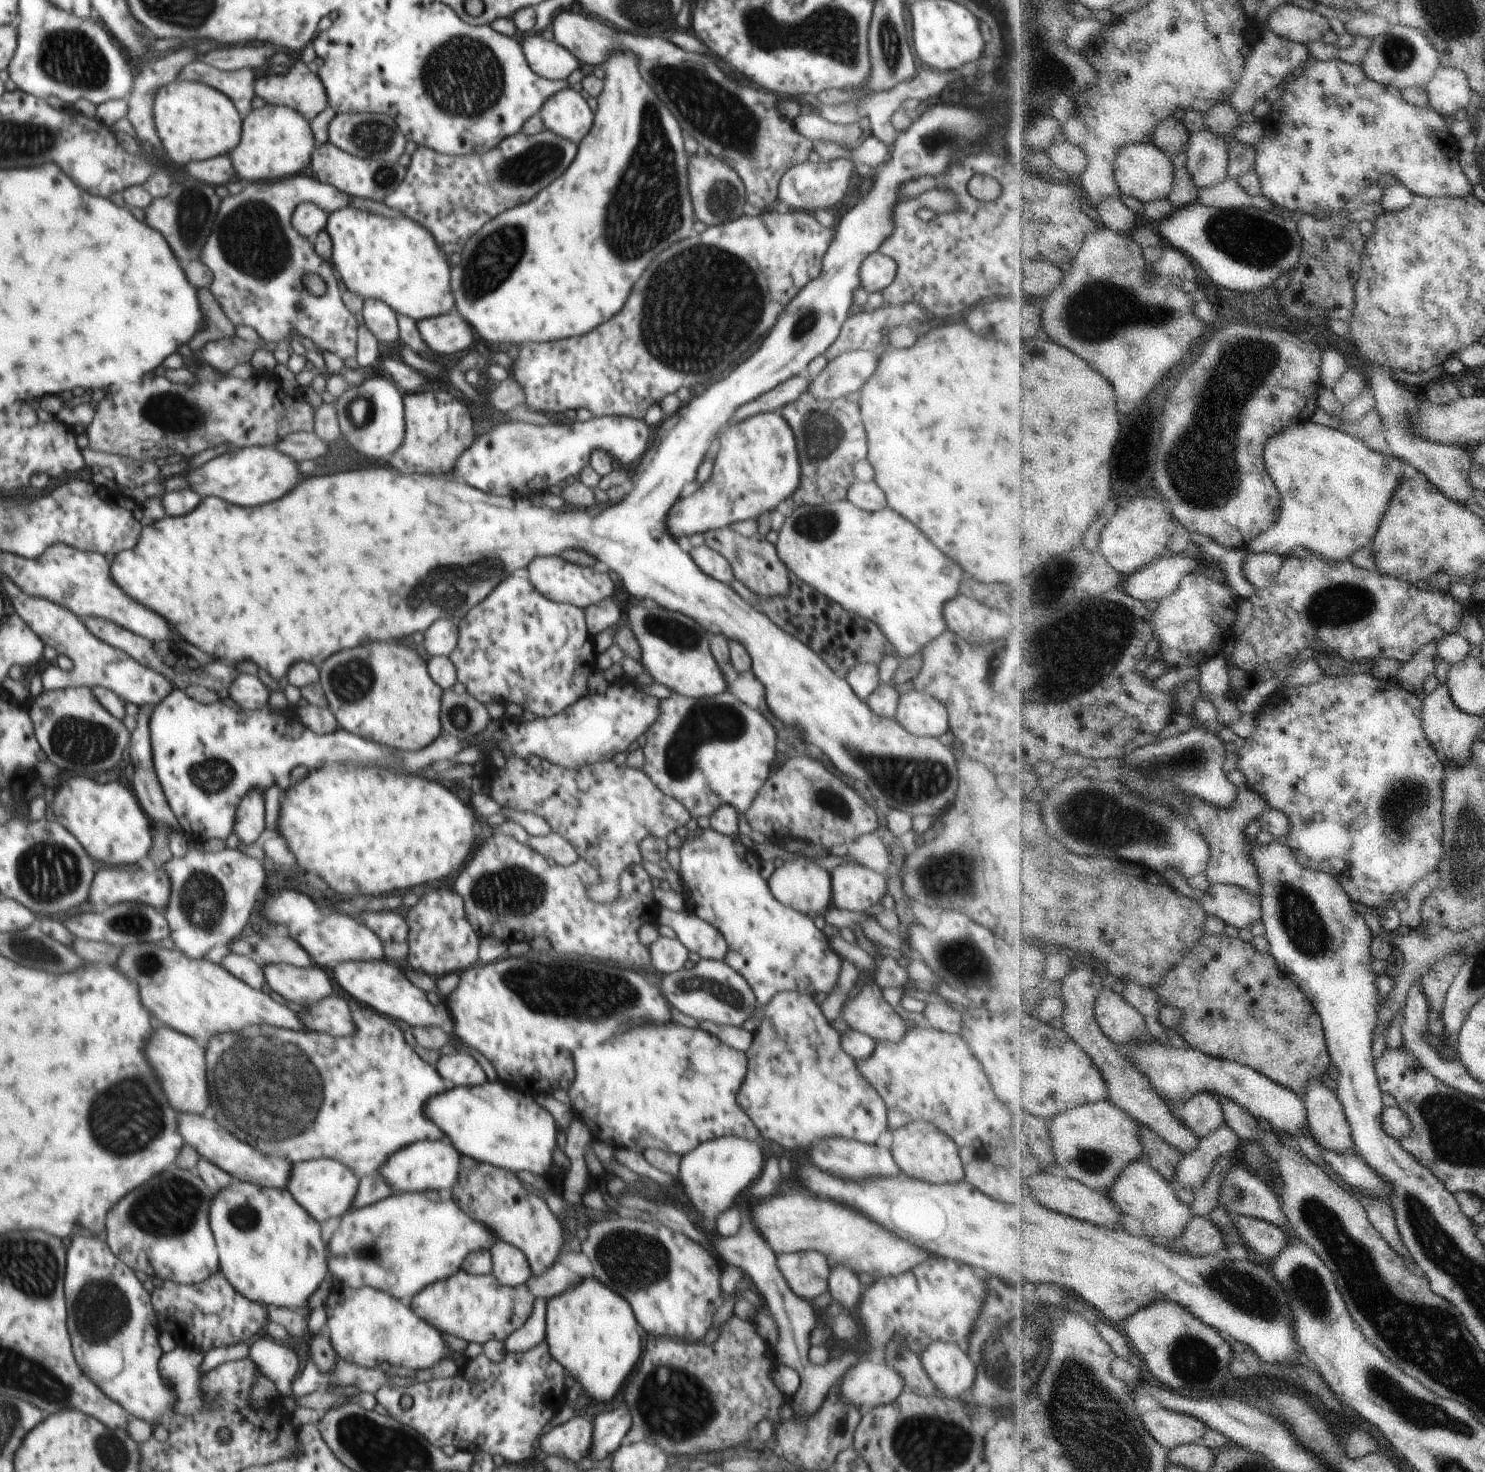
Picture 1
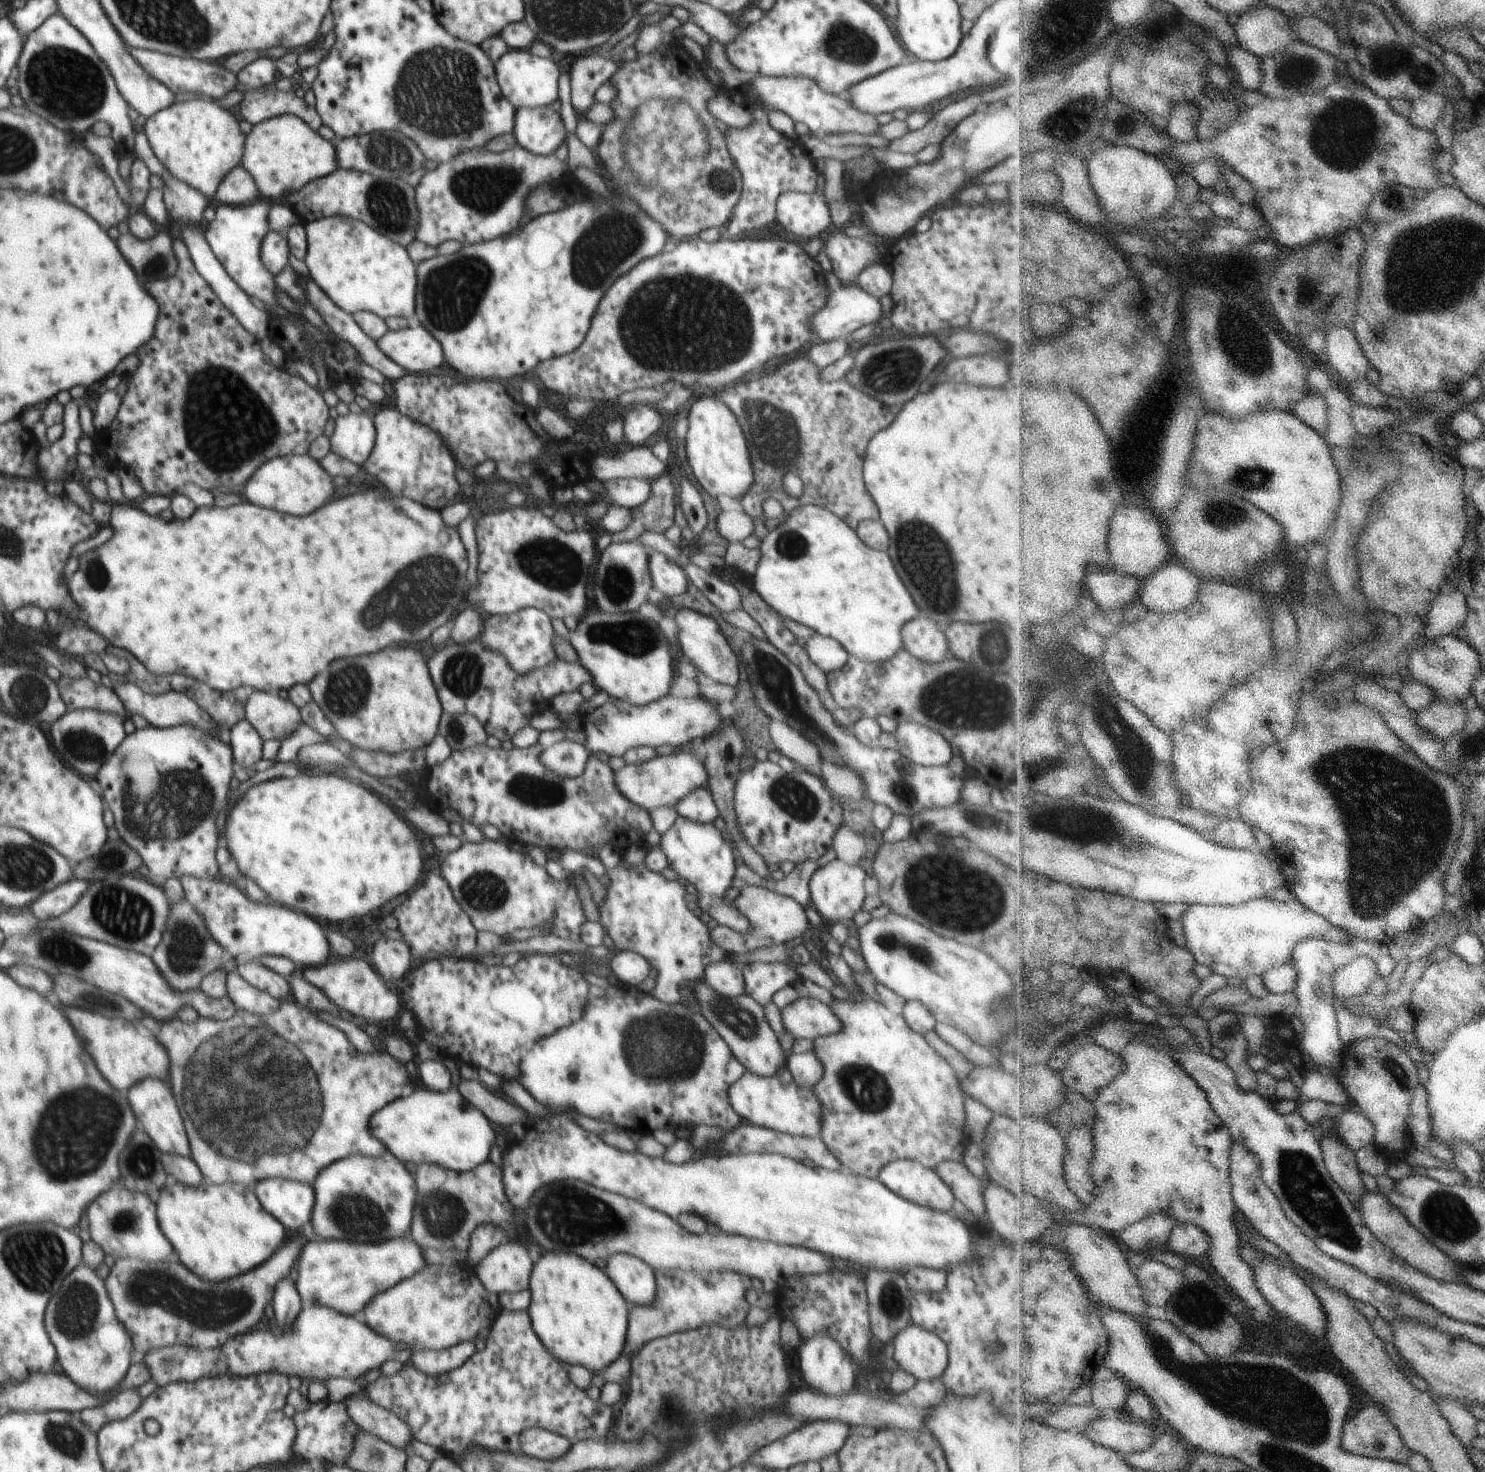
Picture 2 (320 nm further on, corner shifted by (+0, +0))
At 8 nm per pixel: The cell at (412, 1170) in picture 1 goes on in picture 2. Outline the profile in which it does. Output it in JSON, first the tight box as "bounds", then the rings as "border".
{"bounds":[311,1153,416,1245],"border":[[[390,1153],[367,1157],[353,1154],[325,1166],[314,1179],[315,1203],[311,1223],[318,1238],[325,1241],[348,1241],[360,1245],[375,1245],[410,1234],[416,1185],[410,1167],[396,1160]]]}

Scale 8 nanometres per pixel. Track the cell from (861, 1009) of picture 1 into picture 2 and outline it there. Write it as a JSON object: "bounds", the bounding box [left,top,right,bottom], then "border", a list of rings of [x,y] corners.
{"bounds":[781,998,841,1038],"border":[[[800,998],[781,1008],[781,1019],[784,1034],[792,1034],[794,1038],[825,1037],[839,1031],[841,1022],[833,1013],[830,1004]]]}

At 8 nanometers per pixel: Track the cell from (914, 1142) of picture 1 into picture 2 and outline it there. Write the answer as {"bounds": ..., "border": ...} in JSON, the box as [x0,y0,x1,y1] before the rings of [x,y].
{"bounds":[879,1159,955,1213],"border":[[[910,1159],[886,1163],[879,1181],[902,1198],[943,1213],[952,1212],[955,1196],[935,1170]]]}

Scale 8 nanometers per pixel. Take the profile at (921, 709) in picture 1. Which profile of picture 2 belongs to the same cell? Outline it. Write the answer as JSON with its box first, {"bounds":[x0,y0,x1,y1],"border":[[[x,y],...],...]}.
{"bounds":[895,721,952,767],"border":[[[906,721],[897,725],[895,738],[898,742],[897,751],[907,760],[914,760],[911,764],[923,767],[944,766],[952,760],[952,746],[944,736],[927,726],[919,725],[914,721]]]}

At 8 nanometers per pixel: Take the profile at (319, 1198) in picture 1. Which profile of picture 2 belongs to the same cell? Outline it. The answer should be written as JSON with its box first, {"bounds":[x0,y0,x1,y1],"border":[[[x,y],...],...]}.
{"bounds":[255,1177,314,1230],"border":[[[278,1177],[265,1178],[255,1184],[256,1198],[268,1214],[271,1214],[286,1230],[298,1230],[311,1221],[314,1208],[314,1189],[298,1181]]]}

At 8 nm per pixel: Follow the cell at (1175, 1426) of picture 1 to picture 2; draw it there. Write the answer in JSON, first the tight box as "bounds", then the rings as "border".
{"bounds":[1082,1415,1157,1454],"border":[[[1120,1415],[1100,1417],[1090,1423],[1082,1434],[1093,1439],[1094,1444],[1116,1449],[1122,1454],[1148,1450],[1157,1441],[1156,1432],[1149,1423],[1141,1423]]]}

